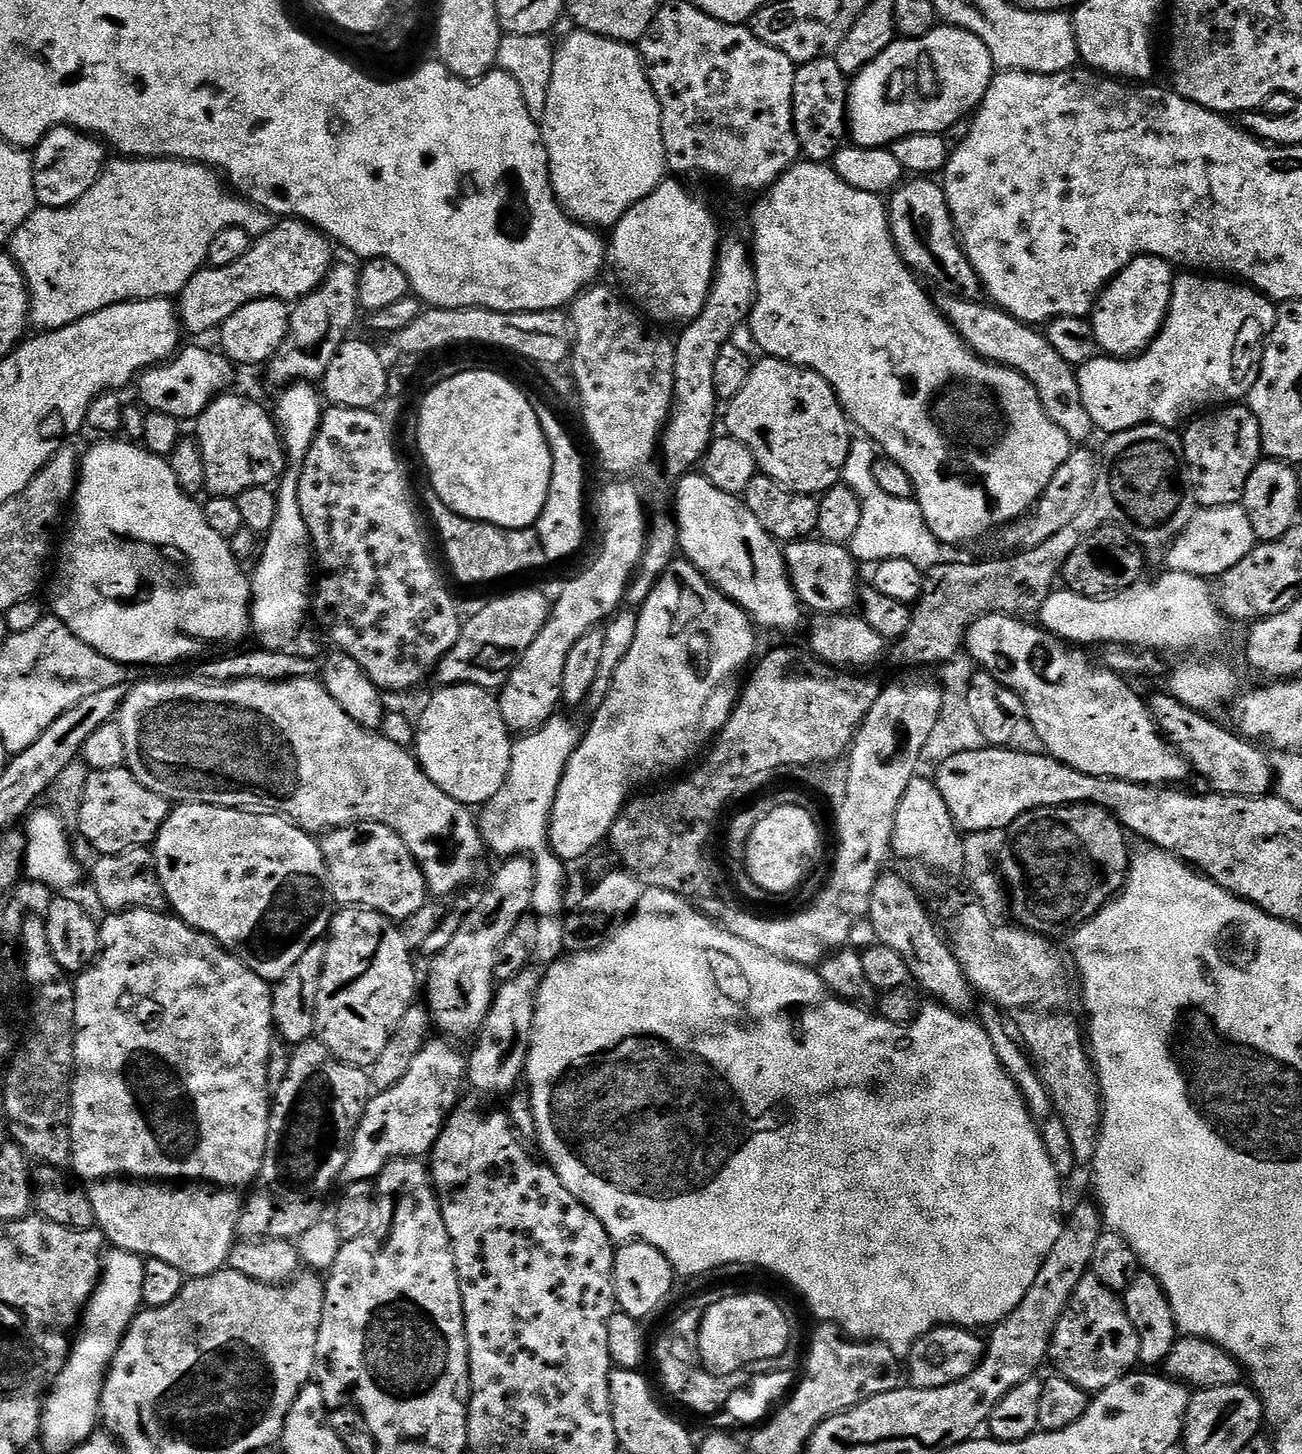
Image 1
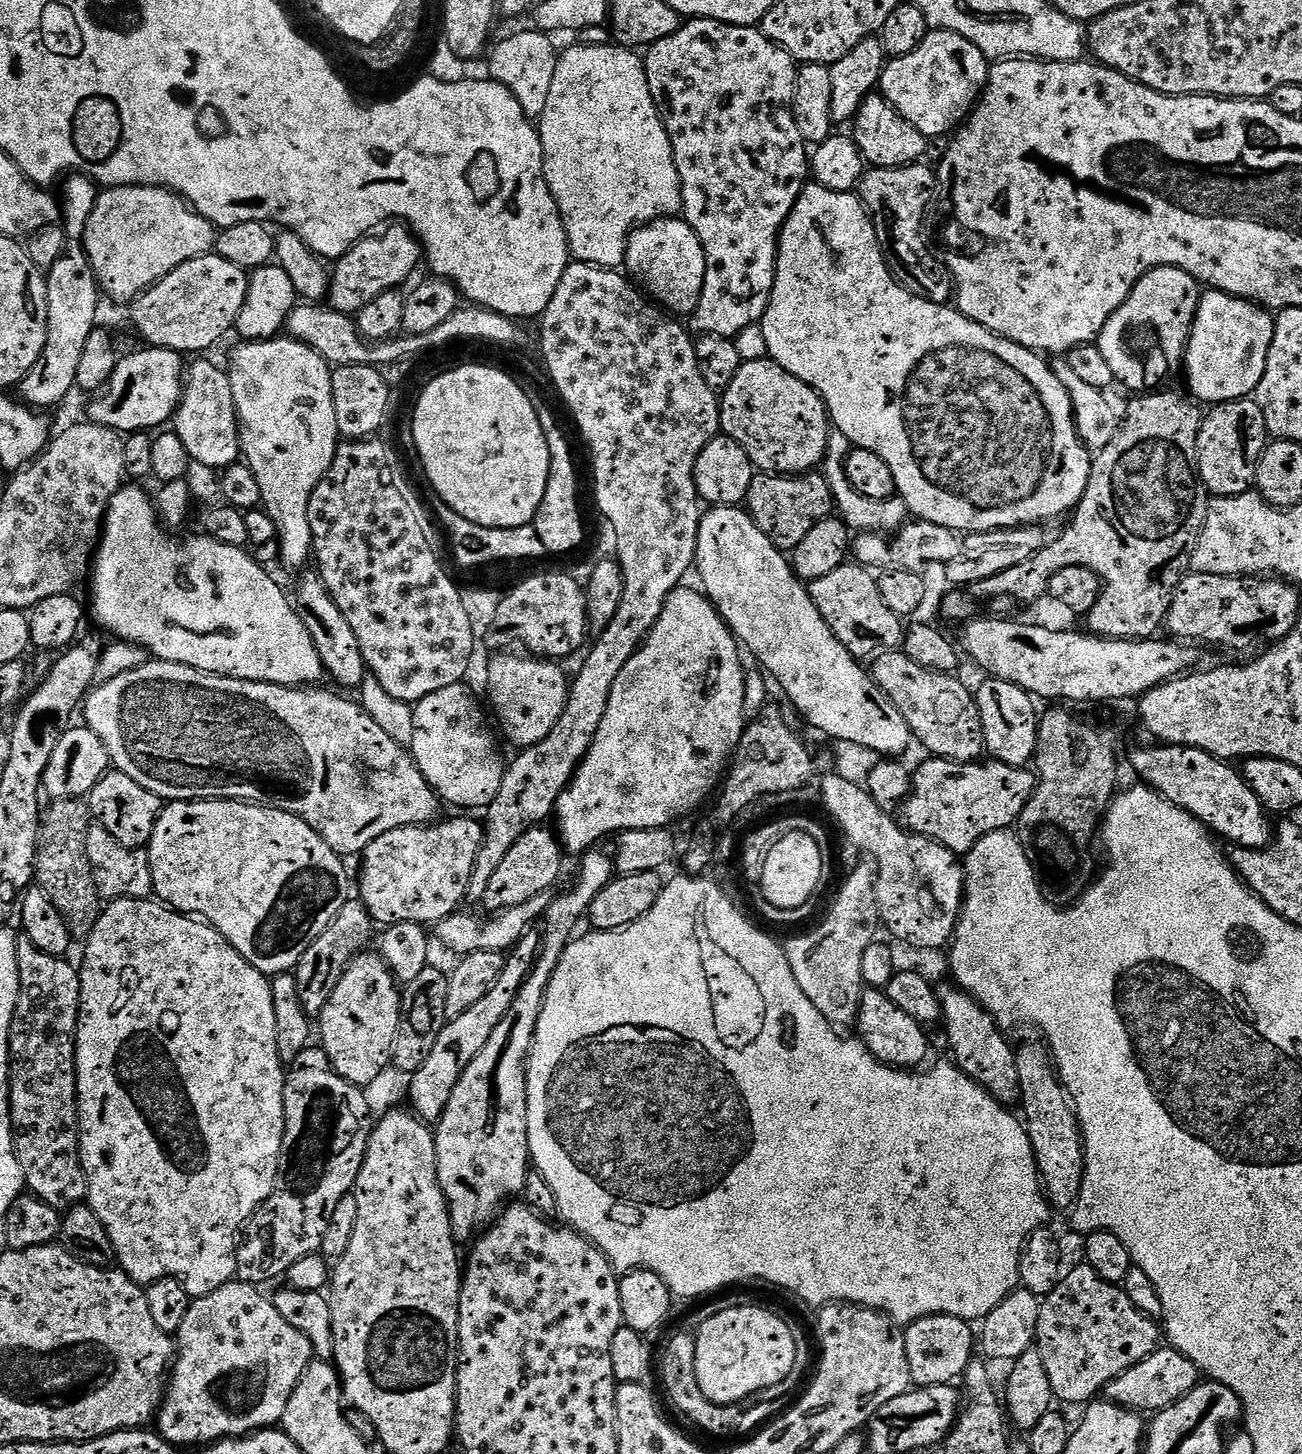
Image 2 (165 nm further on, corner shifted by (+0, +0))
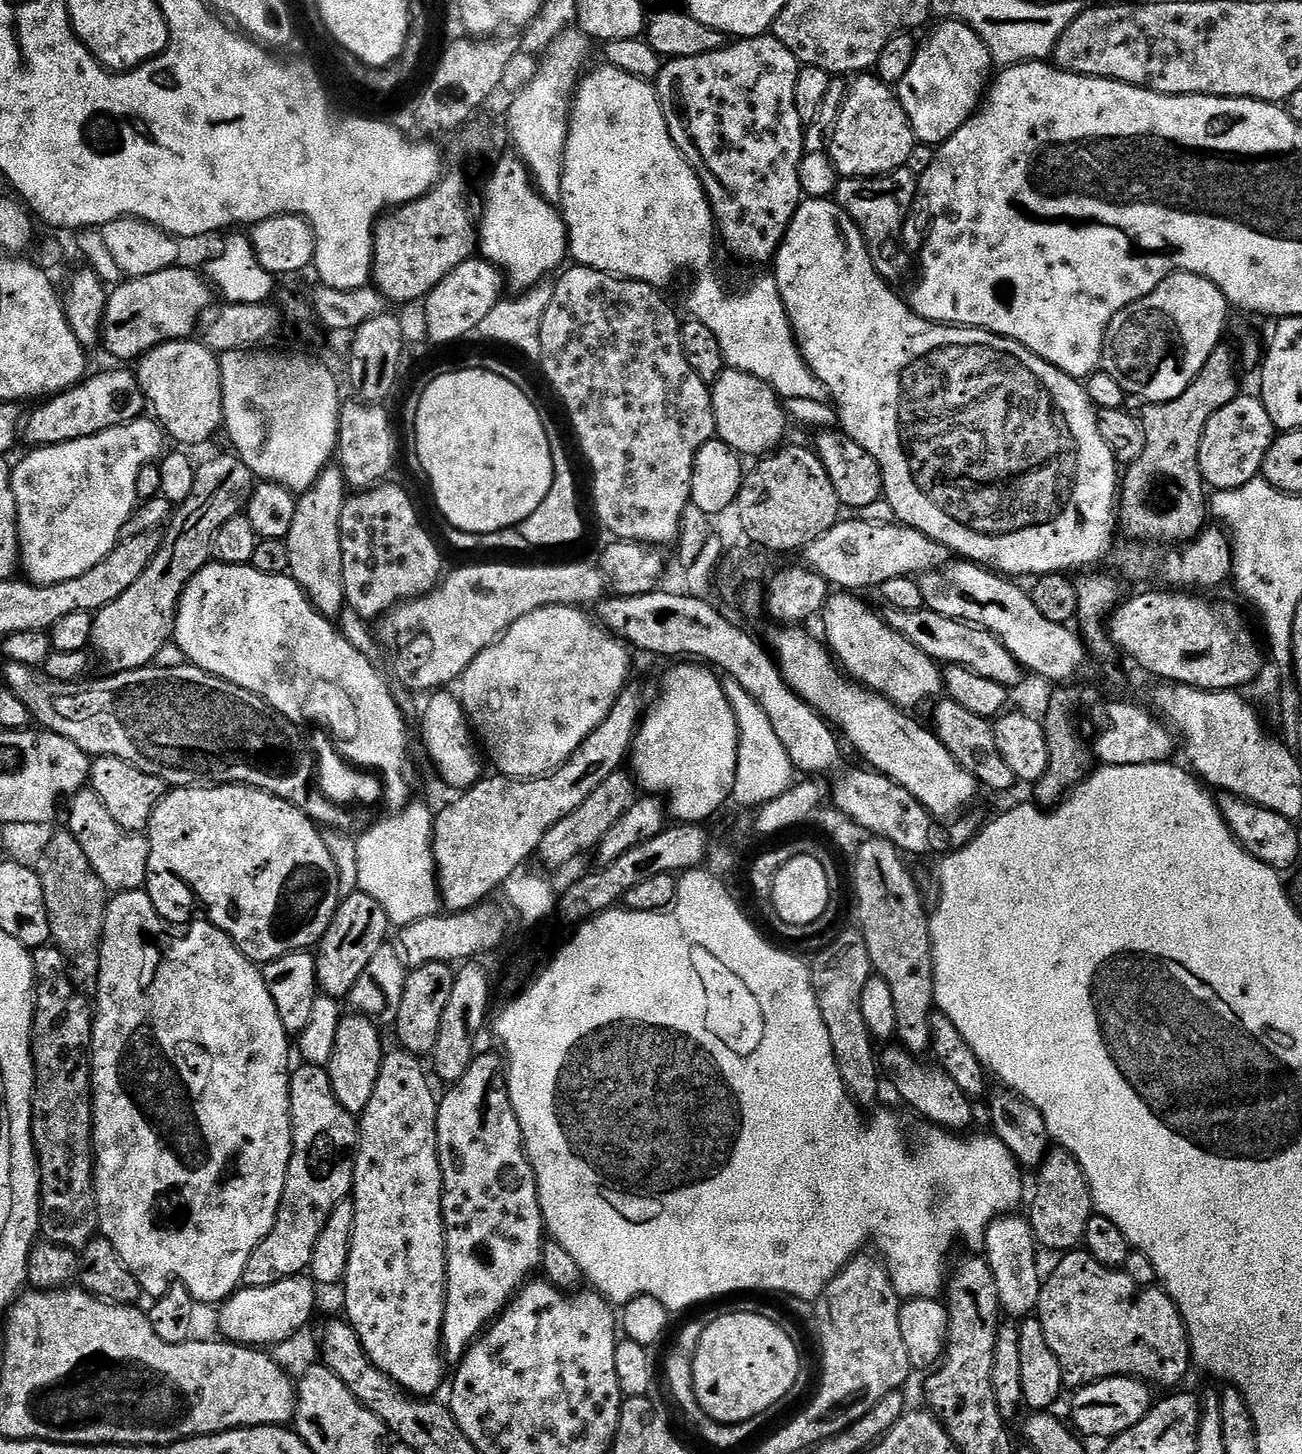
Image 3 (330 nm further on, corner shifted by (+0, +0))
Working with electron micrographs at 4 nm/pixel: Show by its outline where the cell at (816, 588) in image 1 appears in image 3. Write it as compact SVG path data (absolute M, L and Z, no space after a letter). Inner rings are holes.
M840 590L829 595L824 604L823 639L835 663L855 683L867 688L869 692L886 697L901 710L913 710L912 708L926 703L927 700L935 701L944 692L941 665L922 650L918 650L914 642L898 634L898 630L891 628L883 615L879 616L860 598L859 595Z

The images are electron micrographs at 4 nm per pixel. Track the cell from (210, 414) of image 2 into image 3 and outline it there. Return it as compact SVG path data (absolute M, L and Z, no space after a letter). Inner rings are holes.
M189 338L187 340L171 340L165 344L160 344L156 348L150 349L145 356L140 357L138 363L135 365L134 371L136 380L140 384L140 389L144 392L145 399L150 405L151 411L152 408L156 411L156 413L154 413L155 419L171 439L173 436L173 438L180 443L177 445L186 446L182 444L204 444L216 431L221 431L221 429L224 428L224 391L222 390L222 374L220 373L220 356L209 350L199 339Z

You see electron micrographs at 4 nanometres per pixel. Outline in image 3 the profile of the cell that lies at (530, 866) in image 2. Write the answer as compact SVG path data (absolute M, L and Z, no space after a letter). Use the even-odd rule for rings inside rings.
M619 770L610 774L602 782L602 786L598 786L598 790L594 790L590 798L586 798L586 802L578 806L578 810L574 810L574 814L566 814L562 822L546 830L546 838L542 838L540 843L539 859L544 859L548 864L568 864L575 856L580 856L591 848L593 851L602 842L610 826L614 826L614 822L618 822L618 818L626 814L626 810L634 799L632 788L634 789L634 780L627 771Z

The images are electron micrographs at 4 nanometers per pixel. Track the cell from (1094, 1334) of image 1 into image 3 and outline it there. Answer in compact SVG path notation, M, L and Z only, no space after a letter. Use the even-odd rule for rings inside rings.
M1073 1250L1067 1253L1061 1260L1064 1261L1053 1270L1052 1277L1047 1277L1047 1279L1043 1281L1041 1298L1037 1302L1036 1312L1038 1313L1038 1319L1042 1326L1042 1330L1046 1334L1046 1342L1050 1342L1050 1350L1054 1350L1054 1358L1058 1358L1058 1366L1062 1366L1065 1385L1083 1386L1085 1384L1092 1384L1095 1380L1105 1380L1111 1376L1135 1376L1136 1379L1151 1382L1153 1385L1165 1384L1168 1390L1180 1386L1175 1386L1175 1384L1183 1382L1184 1375L1188 1372L1188 1364L1190 1368L1188 1331L1184 1325L1184 1319L1180 1316L1178 1306L1164 1293L1163 1288L1159 1286L1140 1288L1123 1272L1123 1270L1103 1268L1094 1257L1088 1255L1087 1251L1084 1250Z

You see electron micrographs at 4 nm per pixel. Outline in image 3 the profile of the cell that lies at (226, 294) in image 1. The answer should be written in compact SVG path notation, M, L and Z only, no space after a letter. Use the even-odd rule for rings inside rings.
M173 266L158 270L158 274L128 278L111 289L104 311L103 351L117 356L117 361L136 362L150 349L171 340L187 340L195 328L197 331L202 317L213 307L214 288L201 273L200 277L194 269L184 267Z

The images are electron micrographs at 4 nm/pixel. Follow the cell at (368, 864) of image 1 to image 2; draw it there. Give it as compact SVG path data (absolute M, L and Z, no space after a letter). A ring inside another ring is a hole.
M460 816L439 824L411 824L390 830L366 846L360 864L358 898L377 925L414 922L435 926L453 916L463 905L460 903L468 900L474 862L484 841L483 823Z

